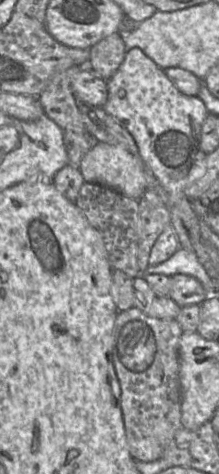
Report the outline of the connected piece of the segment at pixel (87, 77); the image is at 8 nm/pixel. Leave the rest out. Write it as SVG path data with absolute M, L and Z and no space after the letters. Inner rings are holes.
M88 67L81 68L71 79L72 90L80 102L102 107L108 98L106 80L94 74Z

